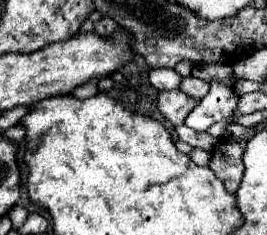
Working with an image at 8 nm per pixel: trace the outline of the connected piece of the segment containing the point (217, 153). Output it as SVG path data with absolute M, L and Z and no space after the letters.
M219 141L219 145L213 149L209 167L223 181L223 185L229 193L235 193L235 189L241 183L243 151L245 151L245 145L243 143L233 143L233 141Z

